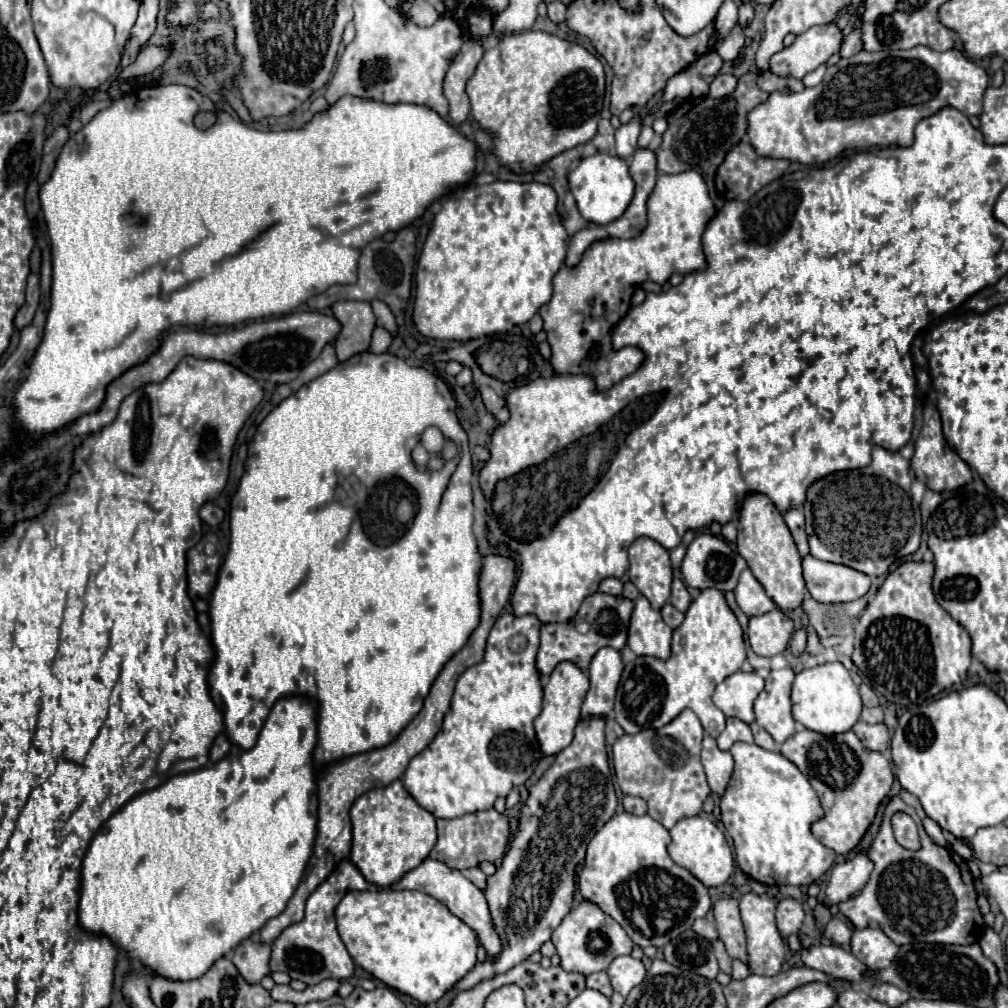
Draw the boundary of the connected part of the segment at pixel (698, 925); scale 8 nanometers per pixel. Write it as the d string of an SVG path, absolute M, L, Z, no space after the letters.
M698 918L698 920L694 920L692 930L694 930L698 936L706 938L706 940L716 940L716 938L718 938L714 922L712 922L712 920L706 920L706 918Z

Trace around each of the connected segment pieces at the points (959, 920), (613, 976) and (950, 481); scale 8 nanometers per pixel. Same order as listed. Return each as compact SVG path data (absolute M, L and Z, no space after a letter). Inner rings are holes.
M894 796L884 812L880 830L868 850L870 860L874 862L874 870L870 874L868 884L862 888L858 896L852 896L838 904L840 912L854 924L854 928L878 926L884 934L898 946L914 942L916 938L922 942L940 942L940 944L972 944L978 938L980 926L984 928L982 914L976 904L974 880L968 882L964 872L968 866L962 858L956 858L950 850L934 844L930 836L922 828L920 816L914 808L906 806L900 796ZM894 812L906 812L918 824L920 834L920 850L902 848L890 828L890 818Z
M618 956L612 960L608 968L608 976L610 976L612 988L622 996L628 996L628 992L644 980L646 970L642 960L636 960L632 956Z
M924 400L924 410L922 410L922 428L916 438L916 448L914 448L914 458L912 458L912 470L914 476L924 482L930 490L934 492L946 492L946 490L958 490L960 486L966 486L972 482L972 470L968 464L946 444L946 438L942 434L942 424L940 424L940 414L938 410Z

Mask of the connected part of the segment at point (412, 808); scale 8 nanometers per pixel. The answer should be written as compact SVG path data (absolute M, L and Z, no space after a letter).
M396 780L382 788L372 788L350 810L352 818L352 850L350 860L358 866L364 878L376 886L390 886L398 882L408 870L416 868L432 846L436 844L436 818L416 804L416 800L404 790L402 780Z

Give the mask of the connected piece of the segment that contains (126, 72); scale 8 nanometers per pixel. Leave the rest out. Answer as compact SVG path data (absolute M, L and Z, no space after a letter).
M172 42L158 44L158 46L146 46L144 50L140 50L136 62L122 70L120 78L126 80L126 78L130 78L130 76L150 74L152 70L156 70L158 66L162 66L162 64L166 62L166 58L170 56L170 52L172 52Z

